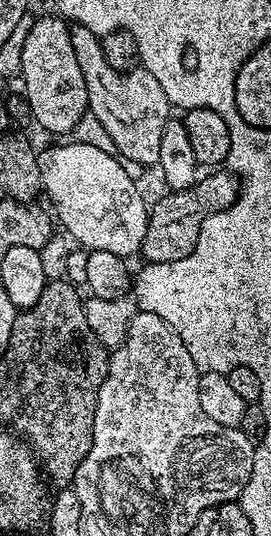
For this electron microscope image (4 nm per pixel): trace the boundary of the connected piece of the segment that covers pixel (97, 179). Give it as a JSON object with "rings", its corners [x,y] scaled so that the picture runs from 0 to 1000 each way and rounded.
{"rings":[[[295,263],[151,276],[137,284],[148,343],[199,386],[196,399],[210,414],[229,416],[244,427],[240,437],[273,453],[295,453],[325,468],[354,463],[472,483],[487,474],[513,474],[539,438],[550,384],[480,330],[465,315],[472,312],[424,287],[387,278]]]}

